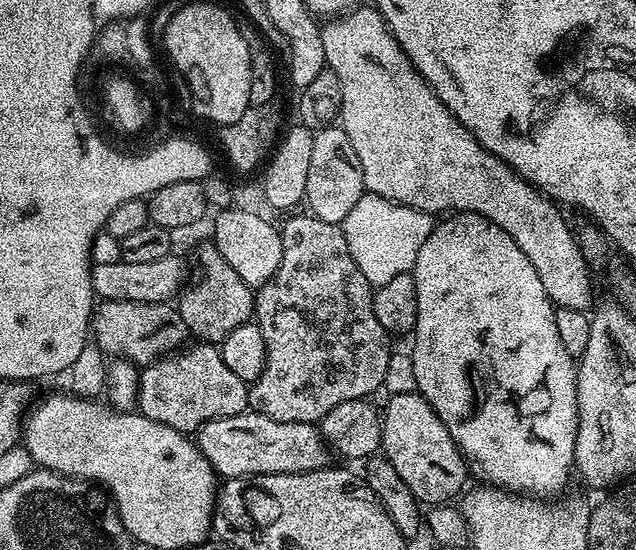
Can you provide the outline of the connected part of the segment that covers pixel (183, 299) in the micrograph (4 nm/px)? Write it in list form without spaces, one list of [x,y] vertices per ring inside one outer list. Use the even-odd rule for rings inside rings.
[[[211,241],[197,251],[197,263],[201,266],[201,276],[190,282],[182,290],[175,306],[183,317],[183,325],[187,325],[190,336],[202,343],[219,345],[231,333],[231,329],[239,329],[239,325],[250,322],[255,315],[255,291],[247,286],[243,277],[227,265],[223,253]]]

